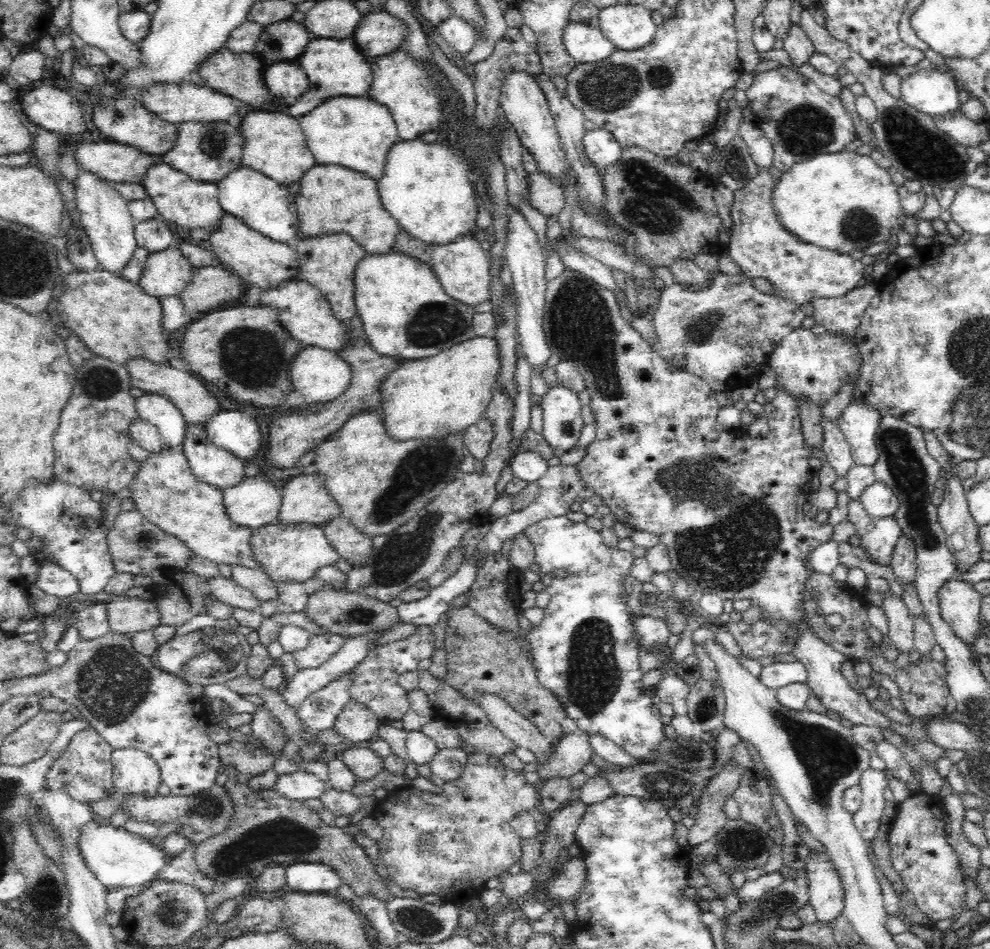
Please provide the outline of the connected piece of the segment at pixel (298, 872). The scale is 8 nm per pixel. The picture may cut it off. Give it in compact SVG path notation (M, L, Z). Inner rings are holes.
M318 862L285 865L285 889L302 893L326 893L340 888L344 881L332 867Z

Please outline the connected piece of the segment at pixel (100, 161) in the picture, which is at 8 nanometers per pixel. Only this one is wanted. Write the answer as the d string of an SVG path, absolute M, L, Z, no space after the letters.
M118 141L80 142L76 145L75 159L83 172L94 173L109 182L140 183L145 171L153 166L156 155L141 152L133 146L122 145Z

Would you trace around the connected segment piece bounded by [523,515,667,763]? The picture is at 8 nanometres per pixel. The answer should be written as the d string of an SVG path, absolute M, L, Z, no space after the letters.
M566 515L563 517L543 518L542 521L538 521L535 525L528 527L523 534L526 535L528 540L531 540L531 543L534 545L534 563L540 566L540 570L538 570L537 573L540 576L540 582L544 584L546 592L551 596L548 605L543 608L544 616L540 624L534 626L524 634L525 638L527 638L527 644L529 644L529 648L531 648L529 654L531 654L531 658L533 658L538 683L554 694L554 697L561 702L566 712L566 717L575 721L576 725L578 725L578 728L583 733L587 733L588 735L600 734L608 738L613 745L621 746L621 749L636 762L654 763L661 756L659 751L663 748L663 742L667 740L667 737L661 720L662 714L659 712L658 706L654 704L650 696L644 693L645 688L643 688L641 682L644 672L642 668L640 668L641 650L637 648L637 644L635 644L633 640L629 640L629 636L631 635L631 624L629 624L630 612L628 612L628 605L626 605L626 599L624 599L624 585L622 585L622 580L630 574L630 568L632 568L632 564L634 564L634 555L632 555L631 551L620 550L617 546L608 547L608 545L604 543L600 531L596 531L594 528L588 526L586 521L572 521L570 518L567 518Z

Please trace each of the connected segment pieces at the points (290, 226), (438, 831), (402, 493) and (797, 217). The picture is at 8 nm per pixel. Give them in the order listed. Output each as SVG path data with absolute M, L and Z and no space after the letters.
M241 166L217 182L221 209L242 219L248 228L260 232L274 242L290 243L296 240L297 211L295 196L282 185L261 172Z
M475 752L470 754L467 759L466 768L464 772L457 779L446 781L443 784L443 790L440 794L422 791L413 786L404 786L403 788L396 788L388 793L386 798L375 802L370 807L370 816L378 821L380 827L384 829L384 835L381 840L377 841L379 846L379 858L382 858L388 876L392 876L393 881L406 890L415 890L418 894L438 894L444 903L459 904L460 906L468 900L475 899L478 894L485 888L486 881L490 878L499 877L502 872L508 870L514 862L521 860L522 849L521 839L515 834L512 829L511 821L516 816L524 811L539 806L539 790L536 785L528 783L524 777L523 770L516 771L506 768L500 758L493 758L487 756L484 752Z
M375 410L364 411L347 420L326 442L320 443L314 449L316 470L320 470L320 478L324 490L332 502L339 508L339 516L352 524L357 532L369 537L384 536L406 525L423 506L436 498L444 488L461 474L460 460L468 456L469 452L462 439L463 433L450 434L442 440L428 437L412 441L396 441L385 434L384 421L380 412Z
M842 150L838 153L820 153L804 162L797 162L777 180L772 188L774 215L782 229L805 245L822 250L836 250L847 256L853 250L865 251L871 245L887 242L890 232L898 227L903 209L898 187L885 168L878 166L870 155Z

